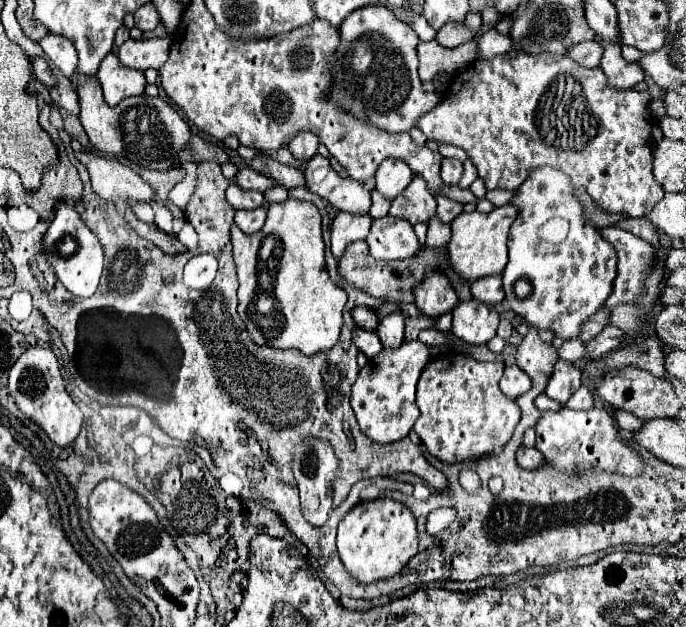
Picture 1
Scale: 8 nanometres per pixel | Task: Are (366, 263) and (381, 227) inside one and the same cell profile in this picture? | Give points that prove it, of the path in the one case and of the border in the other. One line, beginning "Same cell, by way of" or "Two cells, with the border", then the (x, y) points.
Two cells, with the border (366, 239), (372, 256), (377, 260), (386, 260), (387, 262), (388, 260), (405, 260), (418, 257), (424, 246)

